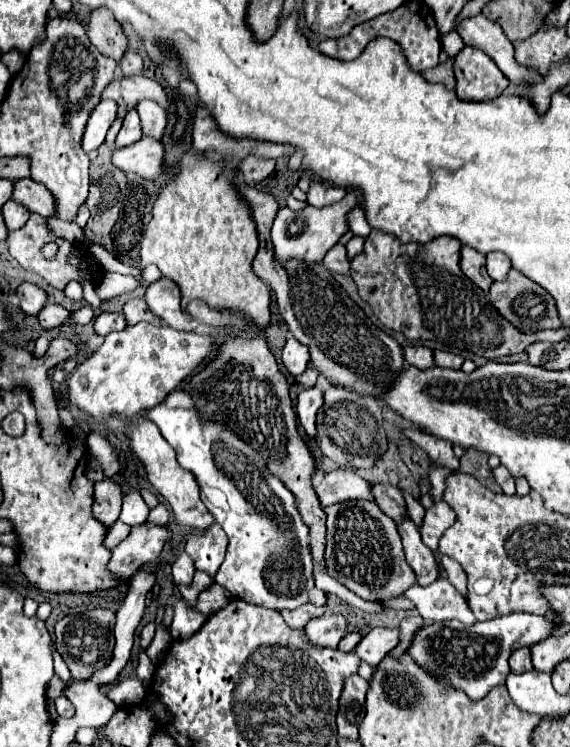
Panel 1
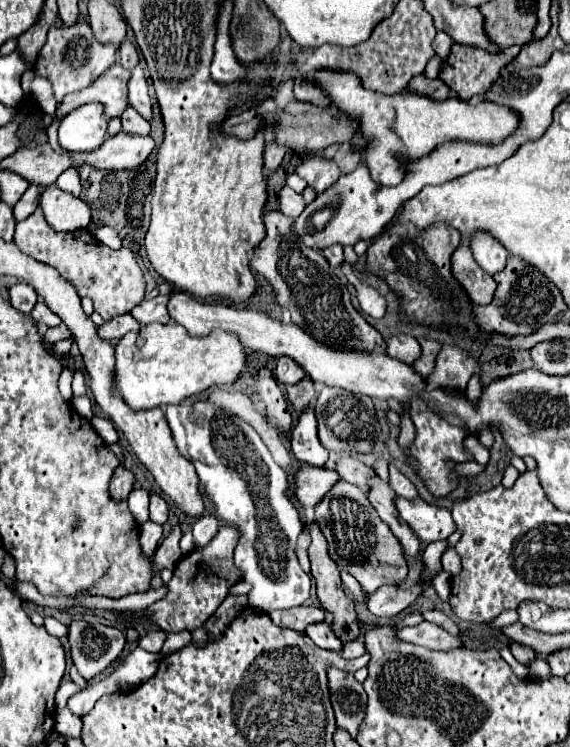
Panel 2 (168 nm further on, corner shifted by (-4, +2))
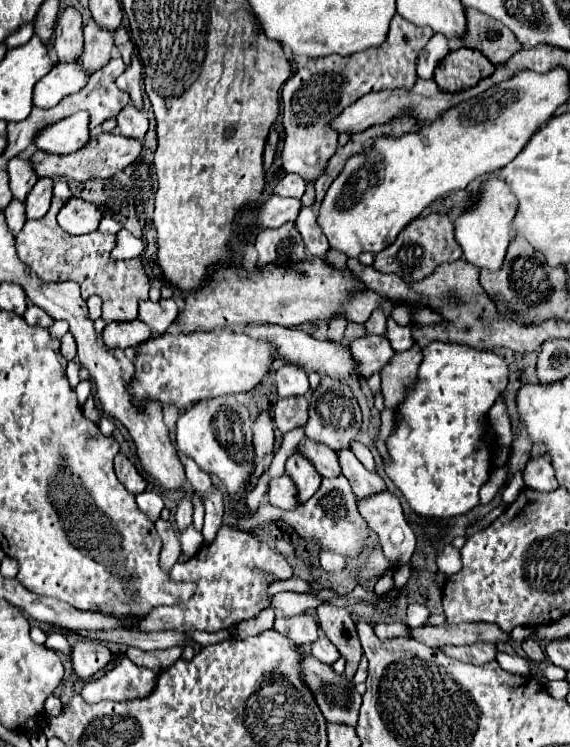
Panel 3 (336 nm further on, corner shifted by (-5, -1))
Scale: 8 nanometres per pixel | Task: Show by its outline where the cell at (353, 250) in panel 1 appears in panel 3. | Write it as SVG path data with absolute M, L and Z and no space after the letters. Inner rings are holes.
M389 318L389 322L387 322L387 340L391 342L391 346L393 346L395 352L403 352L403 350L407 350L407 348L413 346L411 328L413 328L413 324L401 328L393 318Z

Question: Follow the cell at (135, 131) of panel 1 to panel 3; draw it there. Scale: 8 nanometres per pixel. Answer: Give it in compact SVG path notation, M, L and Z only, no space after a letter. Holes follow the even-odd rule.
M131 102L117 114L117 130L127 138L143 140L145 132L149 128L147 114L139 108L135 108Z

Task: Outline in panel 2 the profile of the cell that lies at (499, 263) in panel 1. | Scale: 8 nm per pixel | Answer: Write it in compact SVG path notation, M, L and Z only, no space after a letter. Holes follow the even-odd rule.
M476 233L472 243L472 253L474 253L474 259L476 263L488 273L488 275L494 275L494 273L500 273L506 265L506 259L508 259L508 251L488 233Z

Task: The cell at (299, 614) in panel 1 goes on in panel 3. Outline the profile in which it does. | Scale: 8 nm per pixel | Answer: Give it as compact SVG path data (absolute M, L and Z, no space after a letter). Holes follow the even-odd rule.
M307 612L299 616L279 616L275 620L275 630L303 648L309 648L319 636L319 624L315 616Z

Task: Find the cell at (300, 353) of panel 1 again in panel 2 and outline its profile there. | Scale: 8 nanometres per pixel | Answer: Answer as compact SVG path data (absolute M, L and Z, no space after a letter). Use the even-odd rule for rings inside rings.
M278 357L278 367L276 367L276 379L290 385L290 383L298 383L300 379L304 379L304 369L290 357Z

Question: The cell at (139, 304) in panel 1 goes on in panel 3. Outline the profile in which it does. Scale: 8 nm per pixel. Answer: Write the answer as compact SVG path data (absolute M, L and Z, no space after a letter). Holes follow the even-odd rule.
M163 298L159 302L145 300L139 304L139 318L153 330L153 332L165 332L169 324L175 322L179 310L175 300Z

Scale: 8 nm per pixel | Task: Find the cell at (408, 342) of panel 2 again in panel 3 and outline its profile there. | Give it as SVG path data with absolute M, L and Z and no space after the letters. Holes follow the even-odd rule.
M361 336L349 342L351 358L357 362L357 374L367 380L373 372L381 372L395 354L385 336Z

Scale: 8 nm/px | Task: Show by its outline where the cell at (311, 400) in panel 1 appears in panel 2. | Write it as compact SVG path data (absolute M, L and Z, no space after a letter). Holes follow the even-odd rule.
M306 407L300 413L300 419L292 429L292 453L298 461L316 467L322 467L328 461L328 451L322 447L318 439L318 423L312 407Z

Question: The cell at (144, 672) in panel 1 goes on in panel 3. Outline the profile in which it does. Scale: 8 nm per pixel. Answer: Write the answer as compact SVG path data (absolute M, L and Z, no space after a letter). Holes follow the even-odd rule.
M123 658L111 672L87 682L81 690L81 696L91 704L101 700L135 700L149 696L155 688L155 682L157 674L153 670L139 668L129 658Z

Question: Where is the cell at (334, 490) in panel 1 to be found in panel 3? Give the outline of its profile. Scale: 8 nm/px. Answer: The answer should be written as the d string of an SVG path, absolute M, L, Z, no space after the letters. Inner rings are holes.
M289 476L273 478L269 482L269 504L277 506L281 510L293 510L297 508L297 488L293 488L293 480Z

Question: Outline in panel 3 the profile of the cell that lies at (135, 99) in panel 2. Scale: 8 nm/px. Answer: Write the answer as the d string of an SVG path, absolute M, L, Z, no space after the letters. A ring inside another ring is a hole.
M133 56L131 58L131 64L127 66L127 70L115 80L117 88L127 92L133 100L133 104L137 108L143 108L143 94L141 94L141 64L139 60Z

